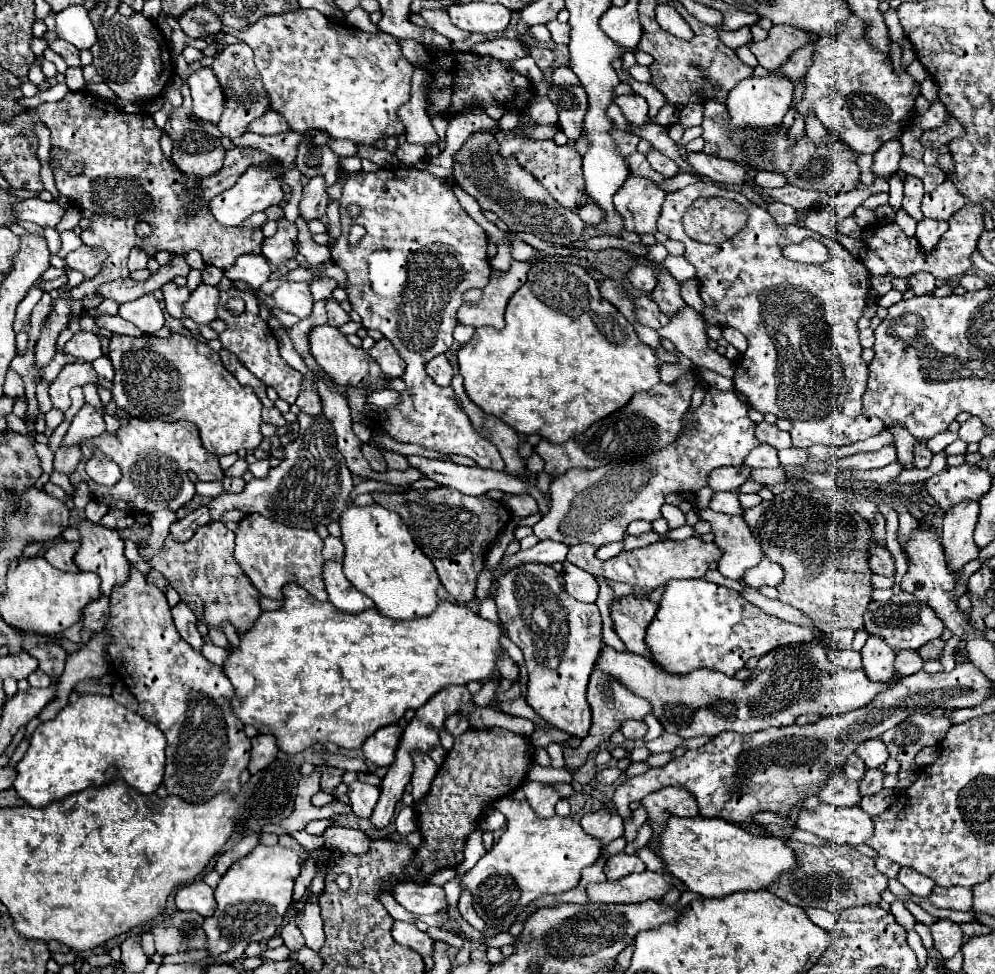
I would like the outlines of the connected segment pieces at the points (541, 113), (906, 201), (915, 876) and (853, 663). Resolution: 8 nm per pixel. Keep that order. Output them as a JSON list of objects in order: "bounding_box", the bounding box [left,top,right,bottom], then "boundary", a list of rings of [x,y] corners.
[{"bounding_box":[531,96,557,124],"boundary":[[[535,96],[531,104],[531,118],[537,124],[557,124],[557,108],[547,96]]]},{"bounding_box":[903,176,923,222],"boundary":[[[907,176],[905,178],[905,194],[903,194],[903,210],[915,222],[923,220],[921,198],[923,198],[923,184],[919,184],[919,180],[915,180],[915,176]]]},{"bounding_box":[897,868,935,898],"boundary":[[[901,868],[897,880],[899,880],[911,894],[917,894],[917,896],[923,896],[923,898],[927,898],[927,896],[933,892],[933,888],[935,888],[935,882],[933,882],[931,878],[927,878],[927,876],[923,876],[923,874],[915,872],[913,868]]]},{"bounding_box":[827,650,861,670],"boundary":[[[829,650],[827,652],[829,662],[833,666],[845,668],[845,670],[859,670],[861,668],[861,654],[855,650]]]}]

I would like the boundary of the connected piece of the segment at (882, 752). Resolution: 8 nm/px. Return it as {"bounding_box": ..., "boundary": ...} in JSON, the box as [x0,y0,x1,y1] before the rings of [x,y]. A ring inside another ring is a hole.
{"bounding_box":[857,738,889,768],"boundary":[[[881,738],[865,740],[863,744],[859,744],[857,754],[863,758],[867,768],[879,768],[889,758],[889,752],[887,752],[887,748],[885,748]]]}

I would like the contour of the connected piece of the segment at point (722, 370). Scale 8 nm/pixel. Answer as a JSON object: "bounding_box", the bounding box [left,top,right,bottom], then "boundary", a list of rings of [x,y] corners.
{"bounding_box":[659,306,735,378],"boundary":[[[691,306],[681,308],[671,318],[671,322],[659,330],[659,336],[661,340],[669,340],[683,356],[693,362],[693,366],[709,368],[725,378],[733,378],[735,364],[709,348],[707,322]]]}

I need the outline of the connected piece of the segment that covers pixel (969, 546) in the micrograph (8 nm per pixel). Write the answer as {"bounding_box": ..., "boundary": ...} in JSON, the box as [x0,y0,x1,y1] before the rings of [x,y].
{"bounding_box":[941,502,979,574],"boundary":[[[961,502],[943,516],[941,542],[945,550],[945,564],[951,574],[959,572],[967,562],[979,556],[973,542],[973,530],[979,516],[979,502]]]}

